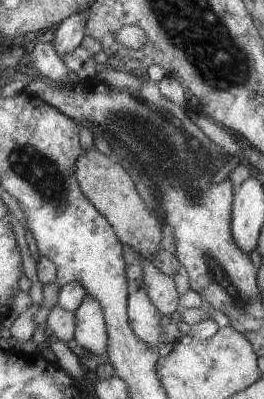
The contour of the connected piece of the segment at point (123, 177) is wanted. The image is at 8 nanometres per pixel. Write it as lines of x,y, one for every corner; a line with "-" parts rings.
92,147
82,153
76,163
76,178
80,182
80,188
92,201
98,210
112,224
116,230
117,237
126,246
136,249
141,257
146,260
155,260
159,253
159,243
161,243
161,223
157,217
151,217
151,208
141,201
141,195
135,189
135,183
131,175
121,167
120,162
109,161
103,153
96,147

